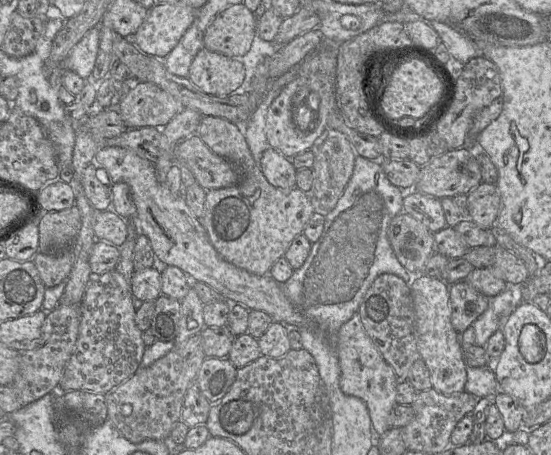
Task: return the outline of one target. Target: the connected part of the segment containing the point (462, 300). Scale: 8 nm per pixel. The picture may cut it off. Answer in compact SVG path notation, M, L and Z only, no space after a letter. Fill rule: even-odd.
M466 280L449 287L451 322L454 329L462 334L489 307L490 297L472 287Z

